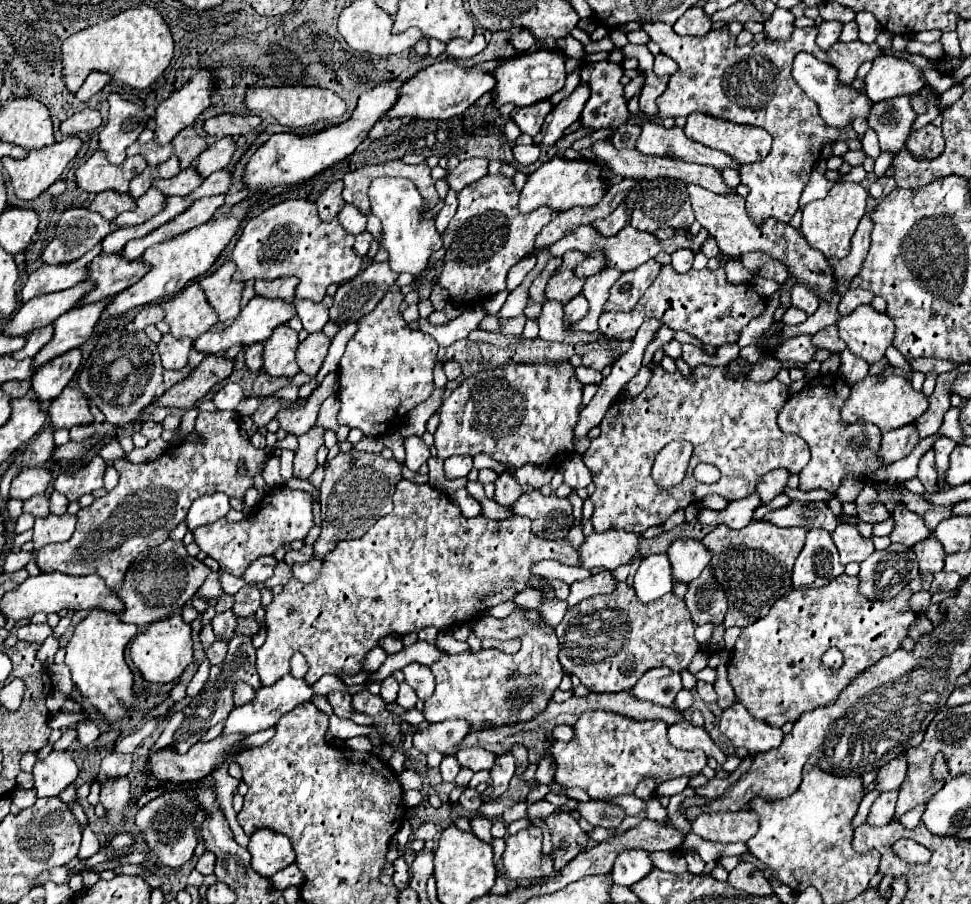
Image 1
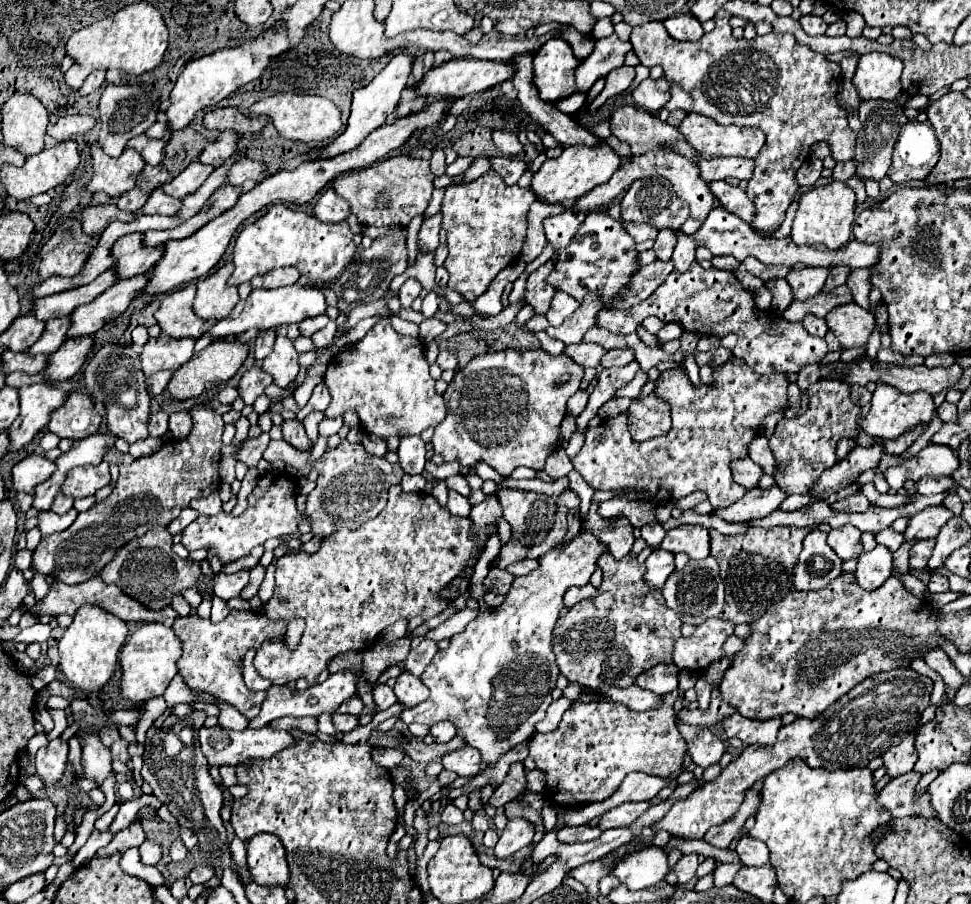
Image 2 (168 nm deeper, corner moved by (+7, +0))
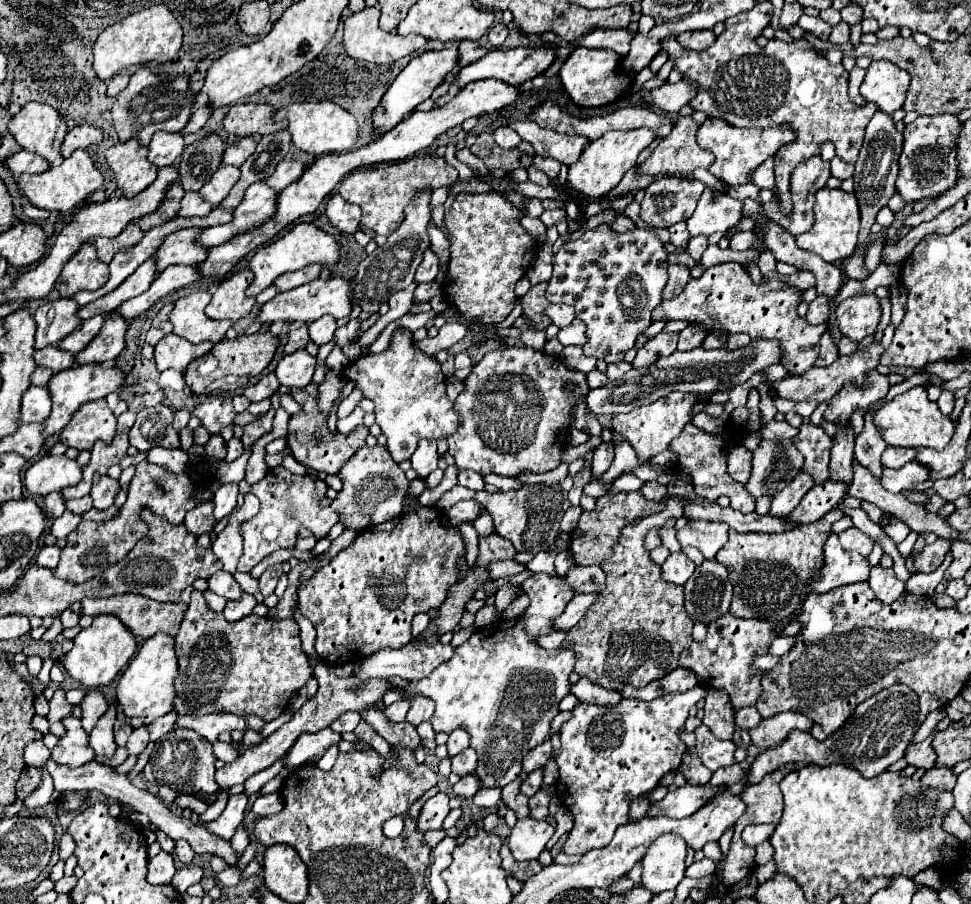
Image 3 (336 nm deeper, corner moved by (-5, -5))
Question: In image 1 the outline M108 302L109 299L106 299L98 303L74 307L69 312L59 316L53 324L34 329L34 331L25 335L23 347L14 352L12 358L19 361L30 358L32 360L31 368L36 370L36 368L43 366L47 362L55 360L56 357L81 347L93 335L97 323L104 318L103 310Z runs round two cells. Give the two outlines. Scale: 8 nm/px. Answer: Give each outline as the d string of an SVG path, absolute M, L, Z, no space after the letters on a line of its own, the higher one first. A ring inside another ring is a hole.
M109 299L87 304L86 306L74 307L69 312L62 314L53 323L54 334L37 354L31 358L32 369L43 366L56 357L79 348L94 333L94 327L104 318L103 310Z
M49 324L42 328L34 329L34 331L25 335L25 343L21 349L12 354L14 360L25 360L25 358L34 357L45 344L52 339L54 334L54 325Z

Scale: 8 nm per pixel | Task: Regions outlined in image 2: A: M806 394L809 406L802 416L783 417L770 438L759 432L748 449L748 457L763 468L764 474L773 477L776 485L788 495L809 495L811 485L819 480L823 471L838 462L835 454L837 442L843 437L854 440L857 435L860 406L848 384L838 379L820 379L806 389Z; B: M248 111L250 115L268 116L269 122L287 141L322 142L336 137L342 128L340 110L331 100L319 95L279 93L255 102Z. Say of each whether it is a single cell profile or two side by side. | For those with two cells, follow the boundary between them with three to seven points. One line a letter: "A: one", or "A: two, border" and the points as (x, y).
A: two, border (768, 438), (768, 447), (774, 457), (776, 469), (774, 477)
B: one

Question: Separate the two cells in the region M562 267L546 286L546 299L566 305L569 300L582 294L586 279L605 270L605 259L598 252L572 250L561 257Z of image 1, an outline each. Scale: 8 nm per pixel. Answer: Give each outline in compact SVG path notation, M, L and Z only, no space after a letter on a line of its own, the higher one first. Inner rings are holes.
M572 250L565 252L561 257L562 267L558 273L551 278L546 286L546 299L557 300L566 305L569 300L582 294L586 279L575 274L576 267L587 260L588 253Z
M590 252L588 253L587 260L576 267L575 274L580 278L588 279L589 276L597 274L597 272L601 272L602 270L605 270L603 255L598 252Z

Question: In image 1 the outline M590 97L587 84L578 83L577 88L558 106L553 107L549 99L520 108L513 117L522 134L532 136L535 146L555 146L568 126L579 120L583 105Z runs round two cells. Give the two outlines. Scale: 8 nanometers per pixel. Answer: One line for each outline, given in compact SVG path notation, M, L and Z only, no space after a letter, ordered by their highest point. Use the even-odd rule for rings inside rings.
M578 83L574 92L548 113L540 133L533 136L533 145L538 147L555 146L556 141L565 136L566 128L579 120L587 97L590 97L589 87L587 87L587 84Z
M549 99L543 100L531 106L520 108L513 120L518 128L522 130L522 134L533 137L540 133L544 120L551 110L553 110L553 106L550 104Z

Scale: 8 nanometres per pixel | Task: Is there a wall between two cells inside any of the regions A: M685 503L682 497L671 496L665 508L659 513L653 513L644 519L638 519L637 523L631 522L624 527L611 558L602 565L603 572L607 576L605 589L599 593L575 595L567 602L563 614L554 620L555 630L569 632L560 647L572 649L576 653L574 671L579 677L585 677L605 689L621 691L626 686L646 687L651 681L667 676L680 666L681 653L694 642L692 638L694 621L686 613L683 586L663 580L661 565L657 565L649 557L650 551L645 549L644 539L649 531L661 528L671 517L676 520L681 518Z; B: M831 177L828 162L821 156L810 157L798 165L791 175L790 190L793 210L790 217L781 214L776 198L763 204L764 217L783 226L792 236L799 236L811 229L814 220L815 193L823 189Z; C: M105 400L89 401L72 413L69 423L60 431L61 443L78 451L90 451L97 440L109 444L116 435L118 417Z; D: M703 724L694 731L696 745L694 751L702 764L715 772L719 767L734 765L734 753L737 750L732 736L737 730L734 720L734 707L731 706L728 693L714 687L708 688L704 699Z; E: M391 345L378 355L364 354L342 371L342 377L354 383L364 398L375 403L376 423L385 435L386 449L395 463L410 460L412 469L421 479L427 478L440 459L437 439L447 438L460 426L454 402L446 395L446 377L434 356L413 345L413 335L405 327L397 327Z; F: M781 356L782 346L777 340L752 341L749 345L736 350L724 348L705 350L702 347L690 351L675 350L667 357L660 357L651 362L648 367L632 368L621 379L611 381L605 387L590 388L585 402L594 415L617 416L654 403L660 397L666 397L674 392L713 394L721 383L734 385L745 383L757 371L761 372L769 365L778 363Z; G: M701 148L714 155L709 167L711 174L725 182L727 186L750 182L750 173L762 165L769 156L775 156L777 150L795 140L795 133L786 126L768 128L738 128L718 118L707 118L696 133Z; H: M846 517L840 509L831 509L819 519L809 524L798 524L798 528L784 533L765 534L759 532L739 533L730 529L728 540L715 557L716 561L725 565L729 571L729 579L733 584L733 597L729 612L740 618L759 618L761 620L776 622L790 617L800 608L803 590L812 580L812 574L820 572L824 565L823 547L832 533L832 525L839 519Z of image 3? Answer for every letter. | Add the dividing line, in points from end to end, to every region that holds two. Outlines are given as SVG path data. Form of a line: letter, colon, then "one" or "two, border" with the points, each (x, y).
A: two, border (598, 593), (584, 615), (568, 630)
B: one
C: one
D: two, border (703, 724), (718, 738), (731, 740)
E: two, border (435, 440), (422, 438), (416, 444), (409, 457), (410, 459)
F: one
G: one
H: one

